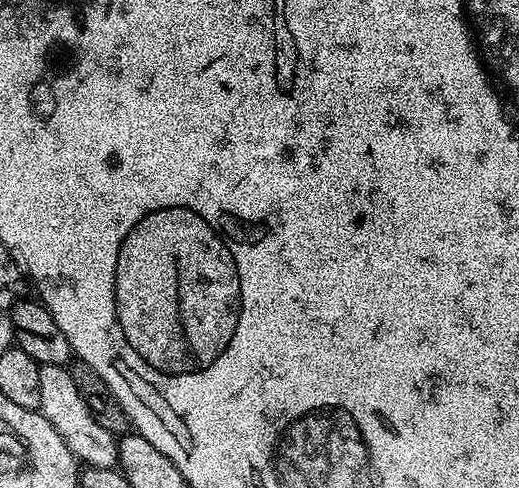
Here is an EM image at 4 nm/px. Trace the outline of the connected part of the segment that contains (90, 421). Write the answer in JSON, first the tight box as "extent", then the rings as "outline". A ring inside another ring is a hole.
{"extent":[40,365,118,469],"outline":[[[41,365],[40,366],[40,405],[42,412],[52,429],[64,437],[64,445],[77,458],[79,464],[89,467],[108,469],[118,467],[118,439],[96,417],[92,417],[92,409],[84,405],[84,397],[80,397],[80,389],[76,389],[76,381],[72,381],[69,366]]]}

